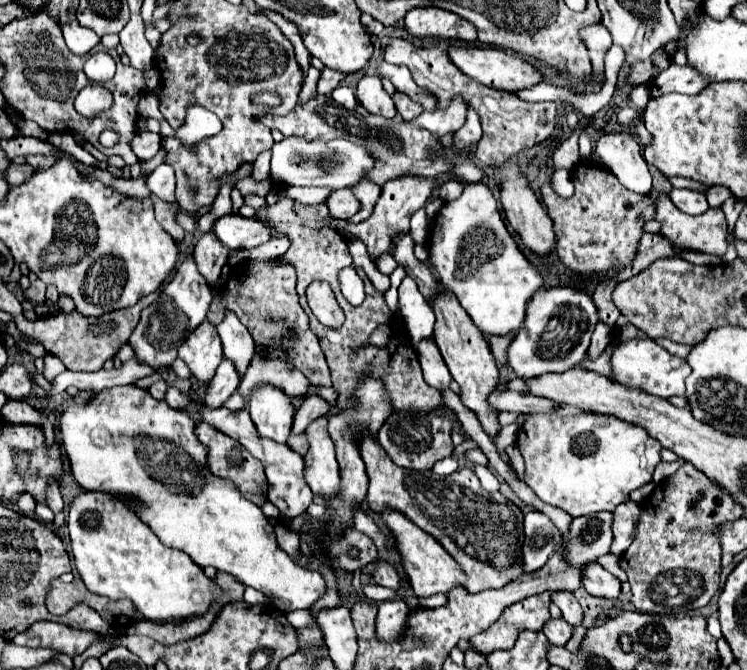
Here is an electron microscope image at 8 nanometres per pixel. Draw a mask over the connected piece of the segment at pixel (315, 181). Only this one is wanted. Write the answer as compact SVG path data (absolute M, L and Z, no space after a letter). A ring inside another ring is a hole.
M286 137L272 145L272 169L274 181L284 185L304 185L304 187L330 187L330 189L350 189L364 177L364 169L372 169L374 159L364 147L348 141L304 141L302 137Z

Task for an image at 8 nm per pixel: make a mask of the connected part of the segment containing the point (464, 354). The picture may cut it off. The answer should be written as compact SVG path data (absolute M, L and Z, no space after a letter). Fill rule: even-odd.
M444 293L444 297L436 301L432 311L436 313L434 341L452 373L452 379L460 385L460 399L470 411L476 413L482 429L494 441L494 437L500 433L500 423L498 423L500 411L488 403L488 397L498 389L498 365L496 361L492 361L492 353L488 353L486 337L480 333L480 329L476 329L476 325L472 325L468 313L450 293Z

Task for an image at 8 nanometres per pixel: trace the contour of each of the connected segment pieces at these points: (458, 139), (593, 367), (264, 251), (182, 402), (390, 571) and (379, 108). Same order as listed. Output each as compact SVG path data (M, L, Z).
M468 109L468 119L462 129L454 133L454 145L456 147L466 147L466 145L476 145L476 141L482 137L480 129L480 119L474 109Z
M608 345L608 347L598 355L598 359L590 359L590 357L586 355L586 357L580 361L578 367L588 369L588 371L594 371L594 373L600 373L600 375L606 375L606 377L612 377L612 367L610 367L612 349L614 349L614 345Z
M274 235L268 243L260 245L260 247L254 247L254 249L244 249L244 251L238 251L234 255L230 255L228 259L228 265L238 265L240 261L244 259L260 259L260 257L280 257L288 251L290 247L290 239L288 237L278 237Z
M168 387L166 395L164 395L164 401L166 401L168 405L176 407L176 409L186 409L188 405L192 405L192 399L184 397L184 395L182 395L178 389L174 389L174 387Z
M378 561L376 567L374 567L374 573L372 573L372 579L382 585L382 587L388 587L388 589L398 589L400 587L400 575L396 573L396 569L386 563L386 561Z
M362 77L356 89L356 99L372 115L382 115L386 119L396 117L392 97L384 91L380 77Z

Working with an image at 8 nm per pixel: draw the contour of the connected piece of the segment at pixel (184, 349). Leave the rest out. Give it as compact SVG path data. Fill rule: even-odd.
M204 321L192 335L178 347L178 357L188 365L190 373L206 383L214 377L222 361L222 343L214 325Z

